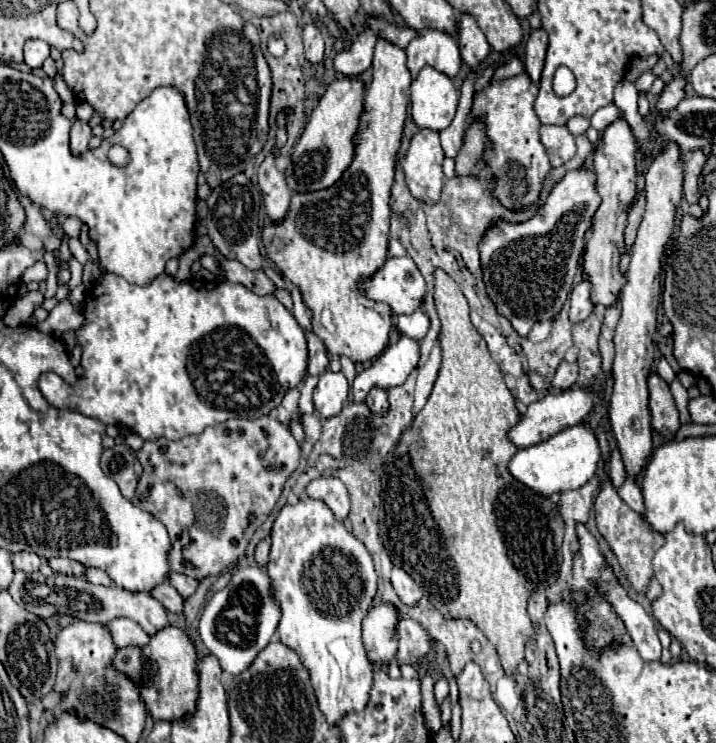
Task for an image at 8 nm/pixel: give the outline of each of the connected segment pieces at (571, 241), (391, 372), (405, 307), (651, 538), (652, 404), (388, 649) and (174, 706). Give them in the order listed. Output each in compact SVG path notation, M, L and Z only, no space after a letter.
M578 168L566 172L534 218L524 224L498 222L486 232L480 242L484 282L498 312L510 320L520 336L528 336L530 328L542 314L552 312L554 318L558 316L568 292L572 290L578 260L584 250L584 234L592 226L598 206L600 194L596 190L594 170Z
M400 336L400 340L388 346L370 368L362 370L356 376L352 384L354 402L362 402L372 386L392 388L404 384L410 372L416 368L418 358L420 358L418 342L408 336Z
M400 256L400 258L388 258L380 270L376 270L374 276L370 278L358 278L358 290L374 300L374 302L384 302L392 308L392 314L412 314L414 310L420 308L422 300L424 300L424 292L426 292L426 282L420 274L420 270L416 268L414 260L410 256Z
M606 478L600 494L594 500L594 512L596 512L596 526L600 530L600 534L604 536L604 540L608 542L608 546L612 548L612 552L616 554L622 570L626 572L626 578L630 582L630 586L638 592L638 594L646 594L650 578L654 576L652 572L652 558L656 554L656 550L664 544L664 536L652 532L646 522L642 520L640 514L636 514L616 492L616 488L612 486L612 480Z
M652 372L648 376L648 392L650 392L648 408L652 416L652 428L660 432L666 440L672 440L680 428L680 420L674 398L670 394L670 386L658 374Z
M376 604L362 620L364 648L374 664L388 664L398 650L398 612L390 604Z
M166 626L150 636L146 646L120 648L112 660L116 670L128 676L154 720L174 720L196 708L198 700L198 672L196 672L196 650L184 630Z

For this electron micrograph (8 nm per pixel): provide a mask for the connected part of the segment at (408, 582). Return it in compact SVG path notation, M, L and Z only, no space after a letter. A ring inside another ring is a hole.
M396 566L396 568L392 570L392 586L394 586L396 594L400 596L400 600L402 600L404 604L408 604L408 606L416 606L418 600L422 598L420 586L418 586L400 566Z

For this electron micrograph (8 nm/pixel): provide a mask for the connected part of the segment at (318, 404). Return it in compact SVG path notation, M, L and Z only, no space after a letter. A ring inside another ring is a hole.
M326 370L320 376L318 386L314 388L314 394L312 394L314 408L322 414L322 418L336 416L344 408L344 404L348 400L348 392L350 392L350 388L348 388L344 374Z

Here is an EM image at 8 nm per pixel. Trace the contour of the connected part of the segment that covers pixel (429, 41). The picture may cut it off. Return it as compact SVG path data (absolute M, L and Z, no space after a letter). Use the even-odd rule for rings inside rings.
M422 30L420 36L408 44L406 54L412 76L418 76L418 72L428 64L454 78L462 66L458 40L444 30Z

